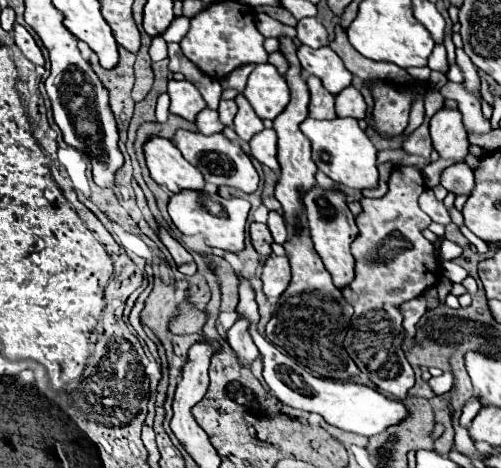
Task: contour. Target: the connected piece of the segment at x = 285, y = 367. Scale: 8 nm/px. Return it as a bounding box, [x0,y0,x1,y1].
[237,280,407,436]

